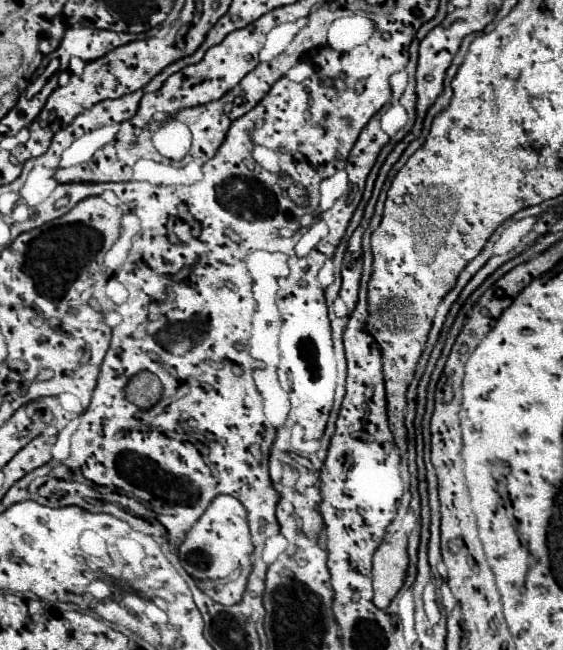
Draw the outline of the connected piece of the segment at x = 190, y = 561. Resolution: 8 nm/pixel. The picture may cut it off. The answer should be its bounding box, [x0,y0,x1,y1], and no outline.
[179,495,253,605]

